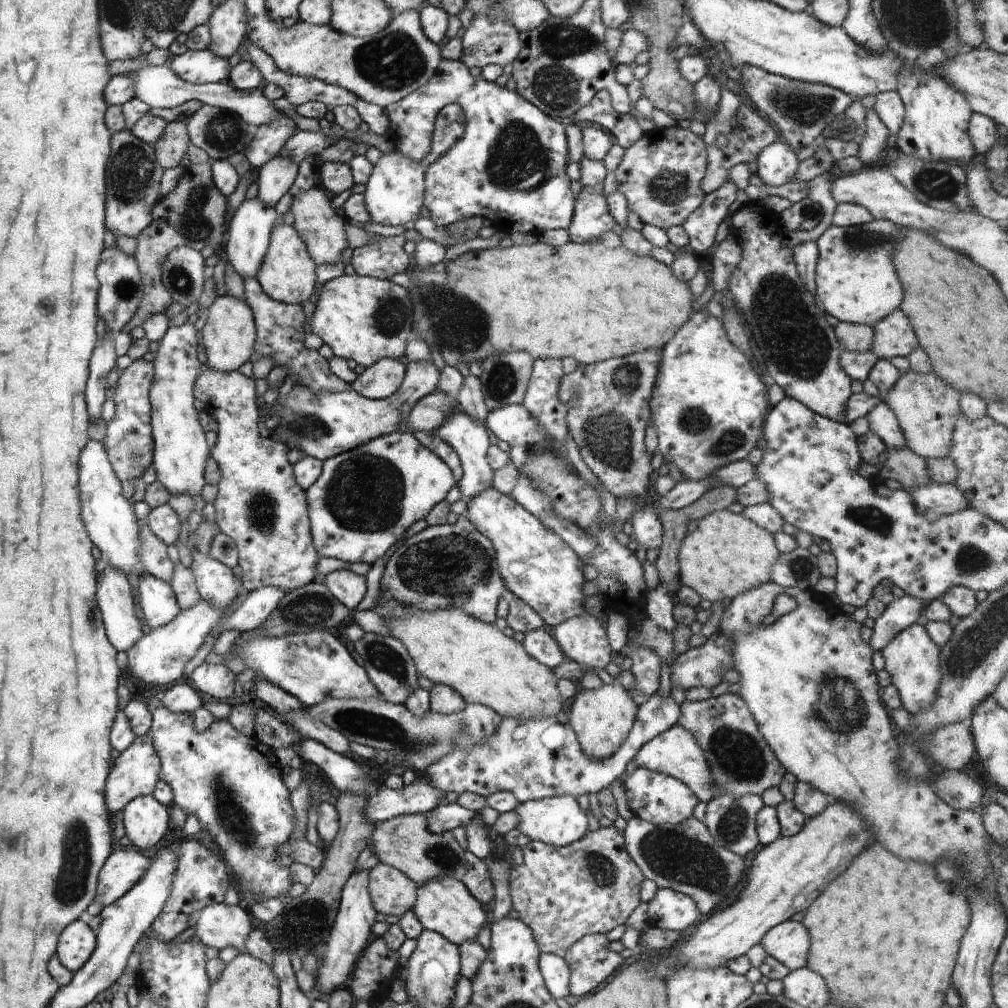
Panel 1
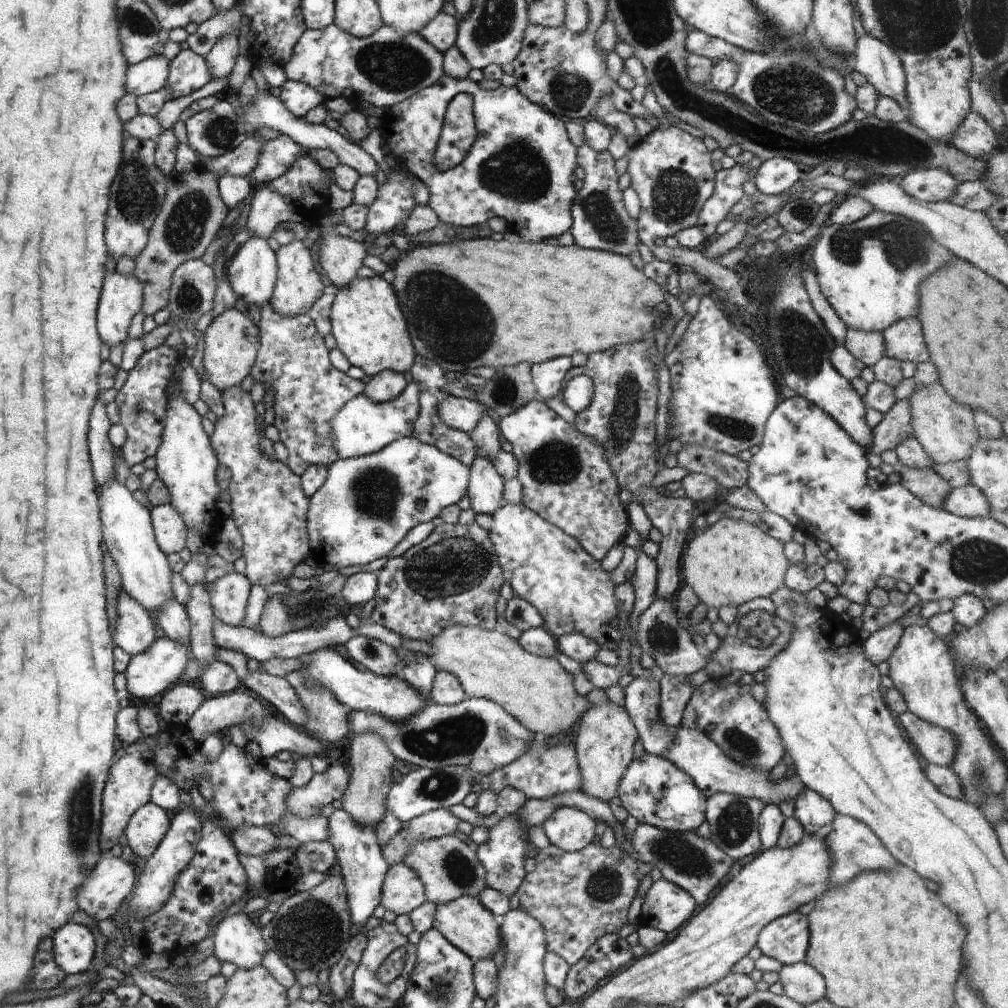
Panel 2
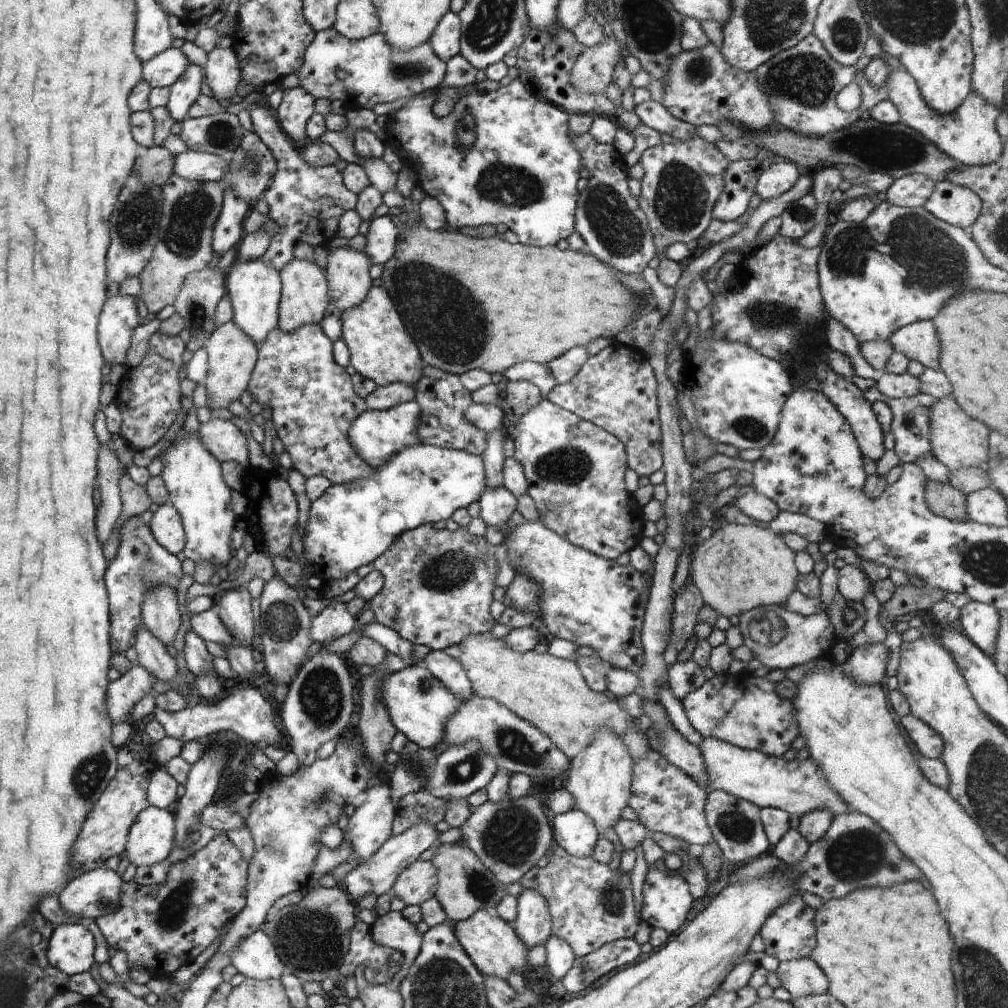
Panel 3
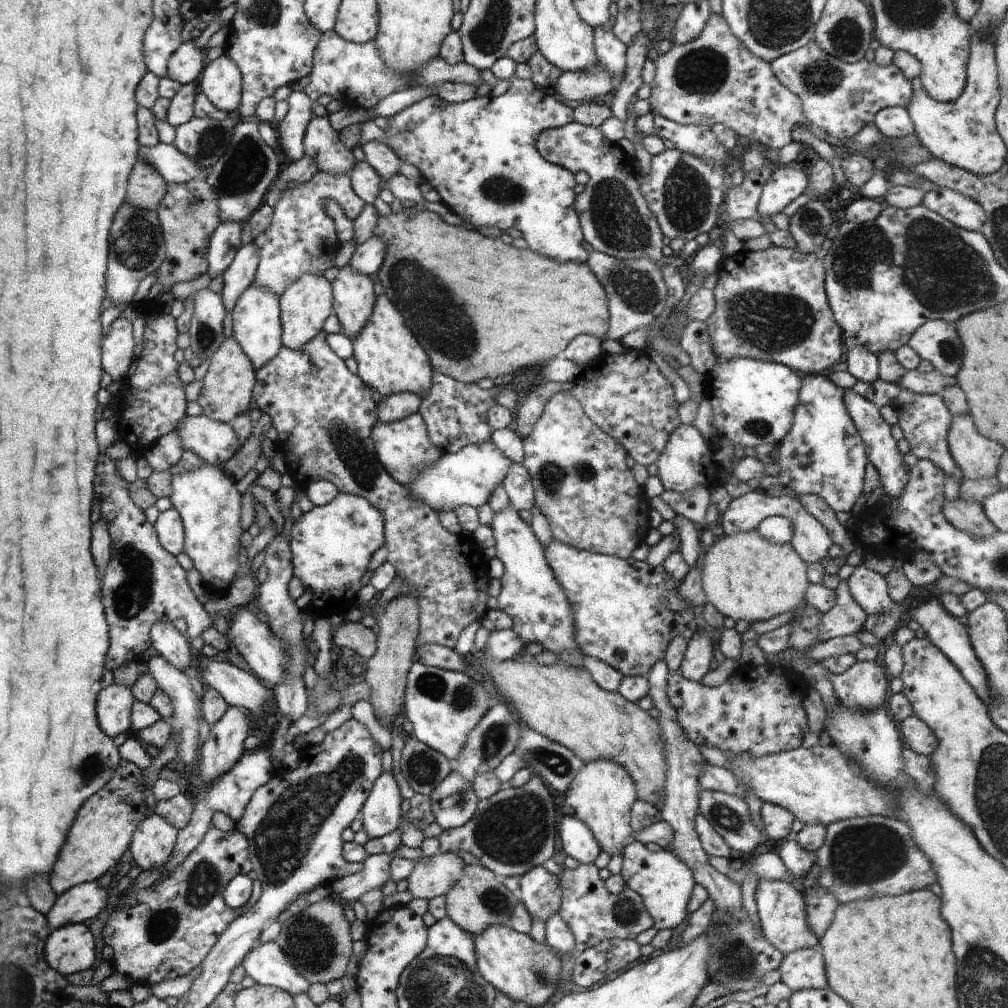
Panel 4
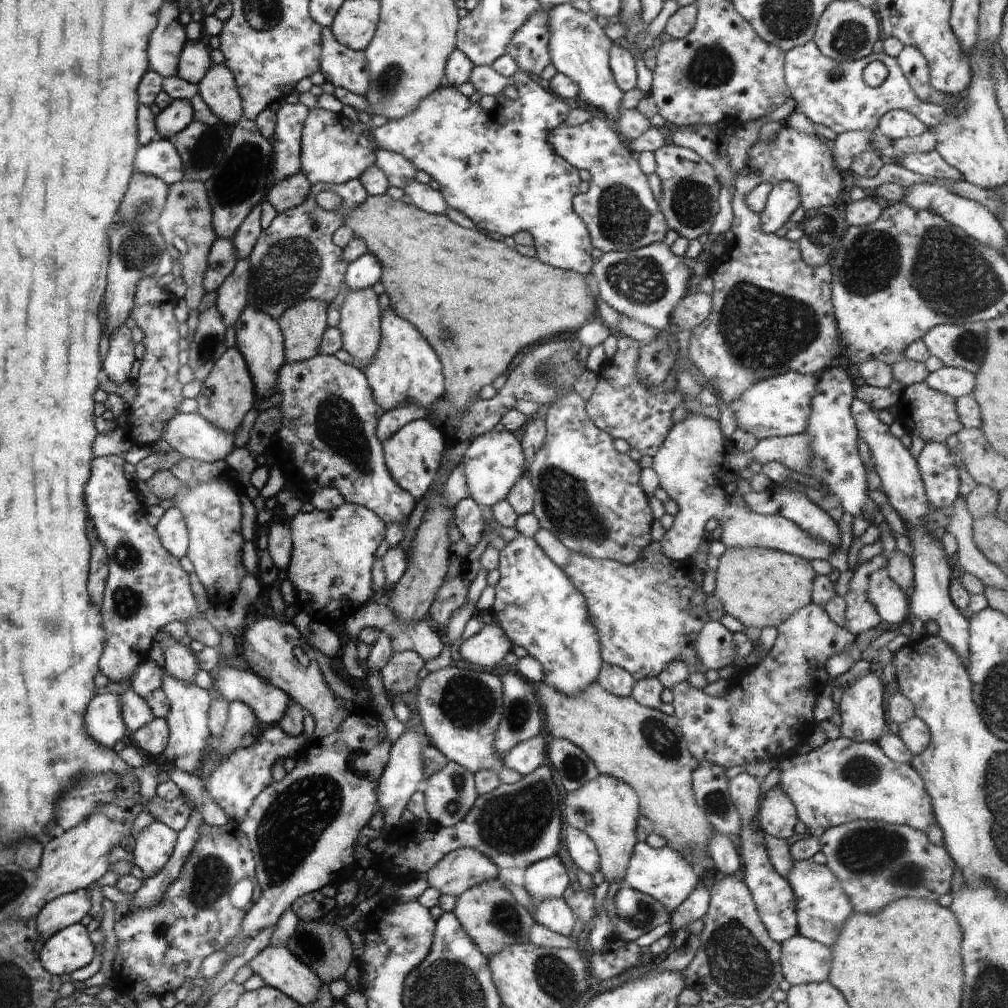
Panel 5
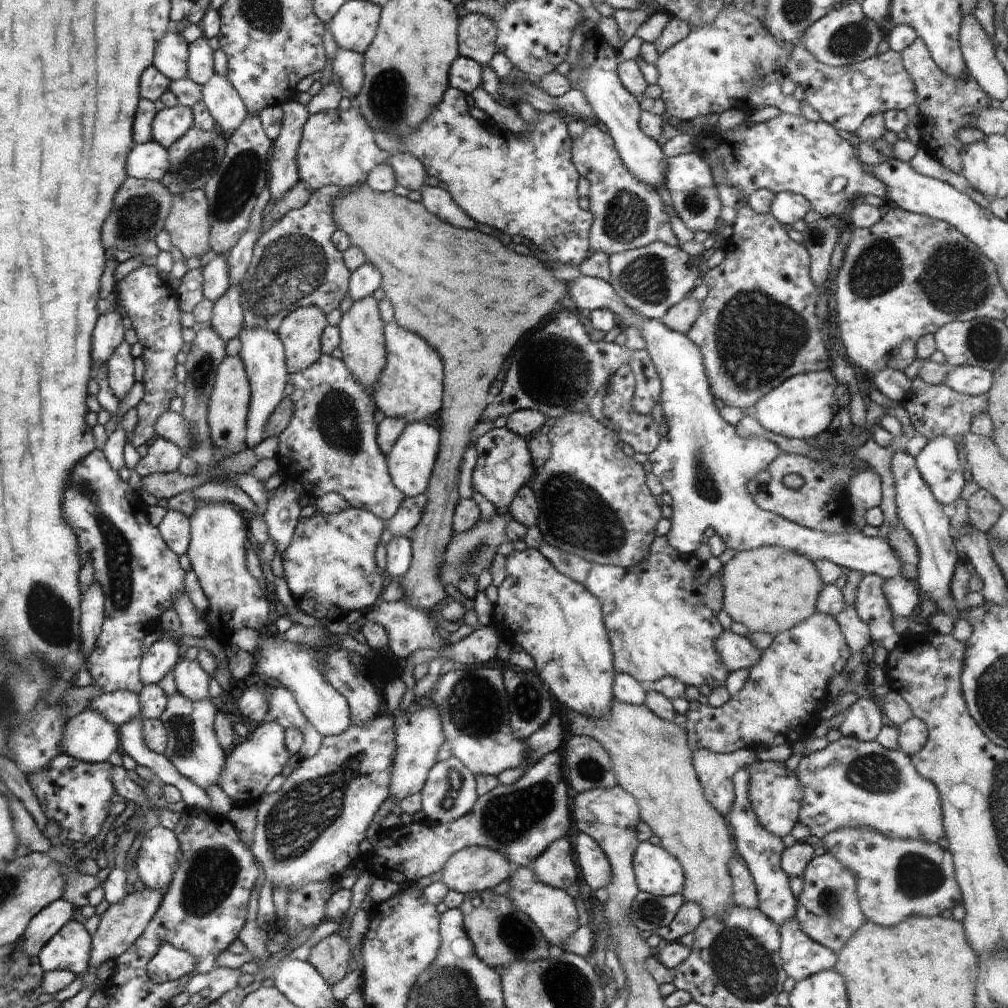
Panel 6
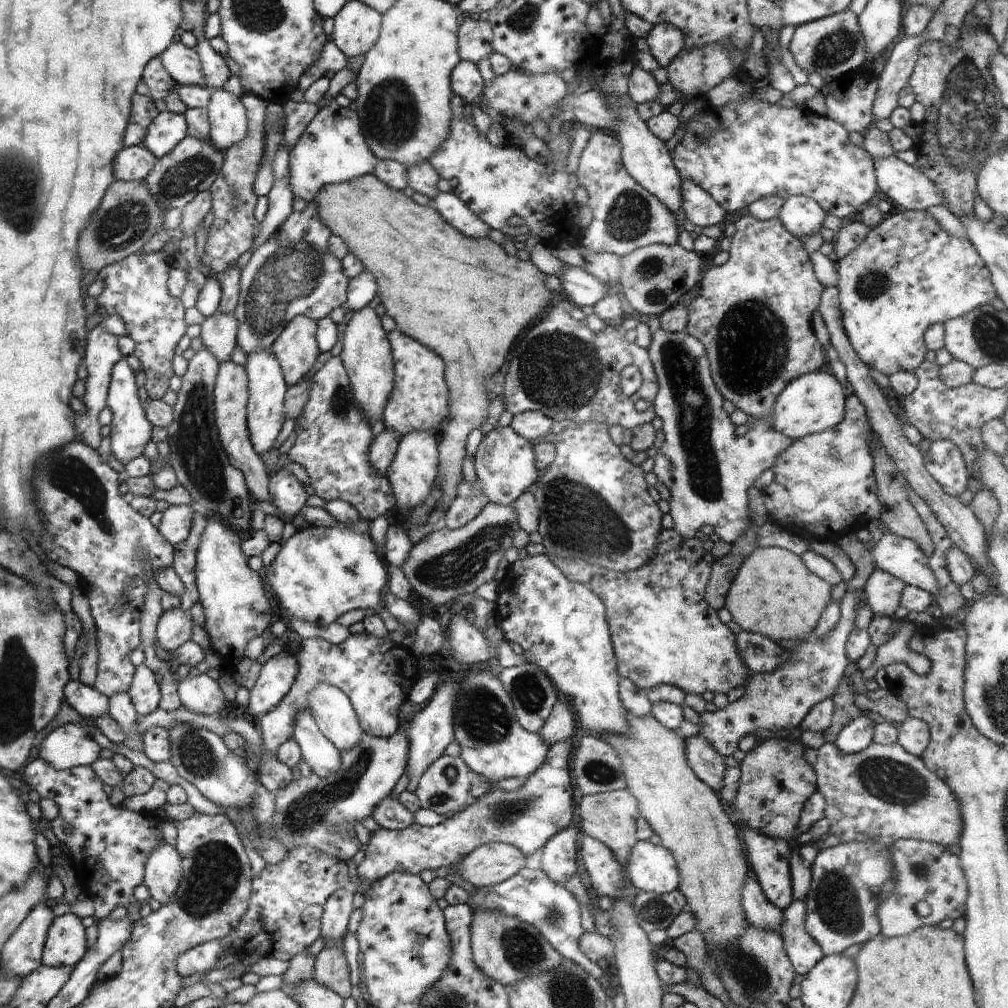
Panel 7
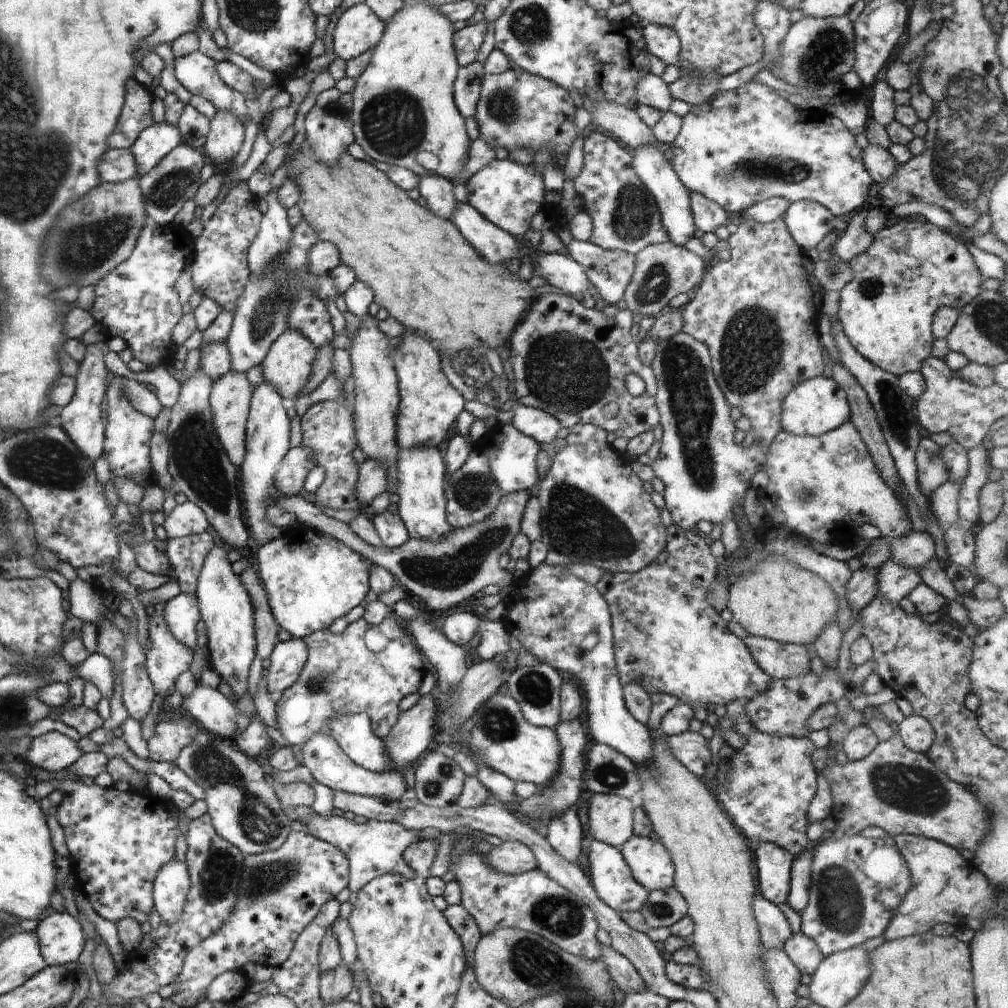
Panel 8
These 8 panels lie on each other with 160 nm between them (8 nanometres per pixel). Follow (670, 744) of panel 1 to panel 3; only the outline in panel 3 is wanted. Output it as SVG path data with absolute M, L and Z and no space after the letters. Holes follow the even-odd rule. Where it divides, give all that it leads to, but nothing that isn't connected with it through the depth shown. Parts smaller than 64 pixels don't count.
M706 737L698 748L707 766L709 790L723 790L759 806L760 820L771 844L776 844L791 829L789 814L802 818L812 811L824 809L833 815L852 811L830 786L814 759L787 761L781 755L770 756L762 751L743 749L714 737Z

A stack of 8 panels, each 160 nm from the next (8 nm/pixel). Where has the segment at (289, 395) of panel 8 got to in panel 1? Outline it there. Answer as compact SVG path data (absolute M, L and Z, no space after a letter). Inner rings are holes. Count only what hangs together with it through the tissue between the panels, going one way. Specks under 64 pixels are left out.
M280 224L272 228L270 234L270 246L266 252L266 258L256 274L257 282L262 291L277 302L301 305L315 294L317 276L316 265L308 255L304 242L300 239L298 232L287 224Z

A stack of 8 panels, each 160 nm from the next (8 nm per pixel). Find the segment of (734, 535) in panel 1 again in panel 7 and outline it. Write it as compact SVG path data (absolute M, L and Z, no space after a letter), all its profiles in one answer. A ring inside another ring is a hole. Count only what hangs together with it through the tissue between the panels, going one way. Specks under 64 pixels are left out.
M756 547L739 566L728 591L725 607L743 631L761 634L773 641L783 638L796 640L816 628L822 613L833 602L830 591L831 585L808 570L797 554L780 547Z

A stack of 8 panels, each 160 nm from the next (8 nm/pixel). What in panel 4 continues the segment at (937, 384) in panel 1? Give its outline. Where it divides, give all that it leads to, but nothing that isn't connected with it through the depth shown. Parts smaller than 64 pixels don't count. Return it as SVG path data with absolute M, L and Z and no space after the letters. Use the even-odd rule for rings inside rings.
M970 413L953 417L947 441L950 454L957 467L962 470L964 479L980 480L997 476L999 462L1006 449L1000 443L980 434Z

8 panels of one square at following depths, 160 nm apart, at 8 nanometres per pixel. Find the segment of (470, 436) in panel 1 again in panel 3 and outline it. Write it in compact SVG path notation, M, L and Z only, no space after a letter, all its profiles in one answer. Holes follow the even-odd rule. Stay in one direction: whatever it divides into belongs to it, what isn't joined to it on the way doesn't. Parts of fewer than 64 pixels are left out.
M486 488L478 500L481 508L481 519L492 528L502 530L504 538L508 537L513 528L508 526L508 520L517 510L517 498L504 488Z

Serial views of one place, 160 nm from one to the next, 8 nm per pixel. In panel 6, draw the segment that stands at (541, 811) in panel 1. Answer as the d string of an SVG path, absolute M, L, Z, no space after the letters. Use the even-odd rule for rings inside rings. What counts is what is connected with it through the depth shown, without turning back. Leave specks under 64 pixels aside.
M576 832L572 835L574 860L582 870L582 876L594 892L610 882L612 869L605 852L587 834Z

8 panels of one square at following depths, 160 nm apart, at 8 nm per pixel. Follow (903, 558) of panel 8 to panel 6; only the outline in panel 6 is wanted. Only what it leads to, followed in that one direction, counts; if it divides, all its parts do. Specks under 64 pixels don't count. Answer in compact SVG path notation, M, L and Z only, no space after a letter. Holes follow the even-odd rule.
M578 276L568 284L568 293L578 309L612 309L618 324L638 327L646 341L644 348L661 380L661 393L656 401L662 406L663 418L668 424L666 436L659 440L648 460L652 464L652 473L659 478L665 492L672 496L671 529L666 536L673 549L694 553L705 541L704 530L712 526L727 548L737 551L776 545L800 553L812 562L829 560L863 575L878 575L883 579L902 576L902 561L884 537L867 537L861 532L831 535L813 531L761 509L754 502L746 483L756 478L760 470L766 470L782 451L776 443L764 437L743 439L736 433L734 425L722 419L719 410L713 406L715 396L705 373L702 353L694 341L685 334L670 330L660 320L642 320L631 314L612 285L599 277Z

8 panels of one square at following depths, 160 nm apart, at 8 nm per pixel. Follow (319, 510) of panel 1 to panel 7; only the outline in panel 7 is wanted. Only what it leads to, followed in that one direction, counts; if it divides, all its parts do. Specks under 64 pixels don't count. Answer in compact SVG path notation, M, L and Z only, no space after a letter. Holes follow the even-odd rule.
M498 425L483 436L473 456L476 476L490 503L512 504L524 491L533 489L541 472L536 468L534 442L520 436L510 425ZM366 520L334 527L309 525L297 529L280 547L268 571L268 581L286 616L316 626L328 626L350 610L379 612L387 590L388 568L372 542Z

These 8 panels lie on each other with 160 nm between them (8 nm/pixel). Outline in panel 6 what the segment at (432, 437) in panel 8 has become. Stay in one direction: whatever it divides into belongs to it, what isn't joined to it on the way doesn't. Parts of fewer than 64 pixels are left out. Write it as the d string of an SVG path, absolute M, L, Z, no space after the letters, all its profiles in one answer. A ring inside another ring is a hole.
M392 320L383 326L386 364L372 386L375 405L386 417L403 418L406 424L426 420L443 407L443 360L424 338Z

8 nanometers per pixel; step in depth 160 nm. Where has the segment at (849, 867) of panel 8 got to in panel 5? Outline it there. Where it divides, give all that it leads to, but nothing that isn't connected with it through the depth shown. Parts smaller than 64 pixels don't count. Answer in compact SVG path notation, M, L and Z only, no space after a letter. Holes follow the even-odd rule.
M810 858L793 861L787 881L795 894L798 934L832 947L846 919L855 912L838 877L833 874L828 865L820 865Z

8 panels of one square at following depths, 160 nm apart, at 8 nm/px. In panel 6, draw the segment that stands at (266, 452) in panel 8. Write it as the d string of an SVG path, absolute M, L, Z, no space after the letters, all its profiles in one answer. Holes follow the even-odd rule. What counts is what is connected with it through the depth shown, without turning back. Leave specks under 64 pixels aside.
M242 329L237 336L242 343L239 357L245 366L251 388L250 404L247 414L247 448L253 449L267 438L265 429L273 410L285 397L284 386L289 381L288 369L285 363L285 348L277 333L264 329Z

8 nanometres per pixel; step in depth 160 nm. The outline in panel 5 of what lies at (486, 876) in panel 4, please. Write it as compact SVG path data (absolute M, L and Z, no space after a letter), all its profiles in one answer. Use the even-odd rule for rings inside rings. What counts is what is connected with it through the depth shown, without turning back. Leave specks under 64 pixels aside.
M498 880L472 887L459 895L452 911L464 927L466 934L488 959L512 945L530 943L530 929L535 923L533 916L518 904L512 894Z

